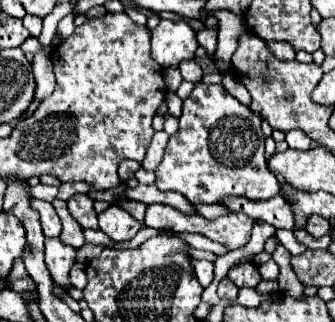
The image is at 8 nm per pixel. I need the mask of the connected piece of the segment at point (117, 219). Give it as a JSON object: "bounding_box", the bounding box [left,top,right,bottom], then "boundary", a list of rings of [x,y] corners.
{"bounding_box":[99,205,143,241],"boundary":[[[109,205],[109,209],[99,213],[99,229],[113,241],[129,241],[141,227],[143,225],[137,219],[133,219],[127,211],[121,211],[117,205]]]}

